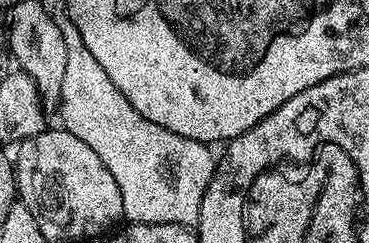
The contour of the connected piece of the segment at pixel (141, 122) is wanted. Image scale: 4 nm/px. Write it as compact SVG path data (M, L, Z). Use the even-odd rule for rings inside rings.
M71 17L63 20L61 32L65 38L65 74L61 77L61 98L57 105L57 113L63 119L67 136L76 136L85 142L105 162L109 174L117 182L121 190L121 202L123 203L123 216L132 224L182 224L195 226L199 223L201 204L205 198L205 192L209 182L215 179L217 171L216 157L211 157L211 152L206 143L201 140L187 138L181 134L175 134L173 130L165 130L149 118L137 114L133 106L113 86L113 78L101 70L101 62L89 54L85 46L85 38L81 38L81 30L72 22Z

